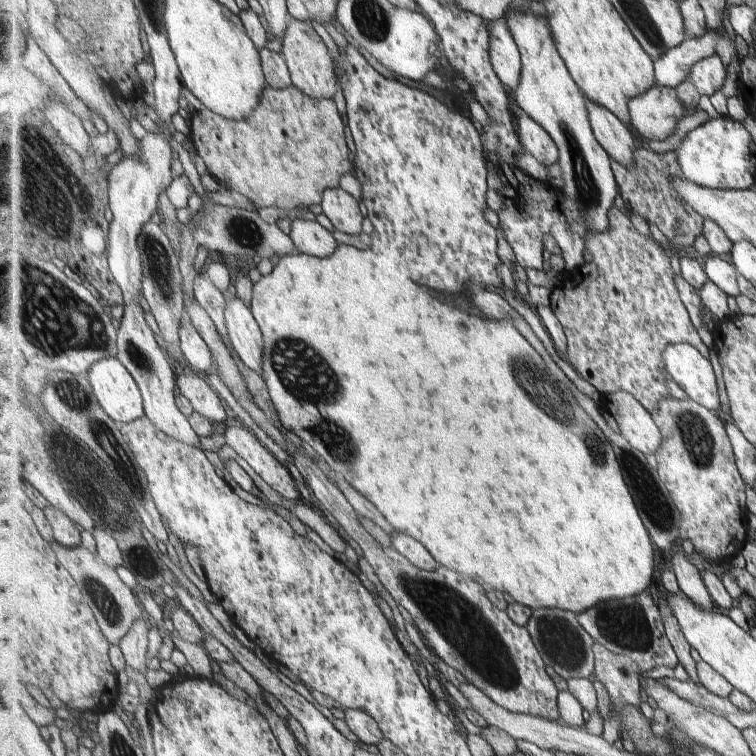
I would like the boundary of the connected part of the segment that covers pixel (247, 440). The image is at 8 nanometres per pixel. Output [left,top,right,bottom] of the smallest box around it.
[225,421,301,498]

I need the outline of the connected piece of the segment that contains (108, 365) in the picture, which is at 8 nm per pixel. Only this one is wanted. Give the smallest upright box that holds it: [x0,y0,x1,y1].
[88,357,146,426]

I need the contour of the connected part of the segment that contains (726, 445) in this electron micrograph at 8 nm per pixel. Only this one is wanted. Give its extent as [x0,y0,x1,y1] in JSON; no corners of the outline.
[652,398,747,562]

